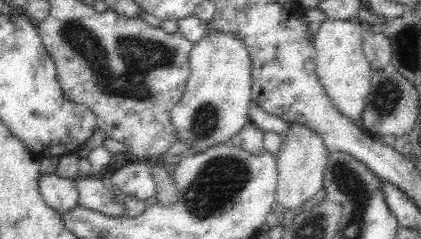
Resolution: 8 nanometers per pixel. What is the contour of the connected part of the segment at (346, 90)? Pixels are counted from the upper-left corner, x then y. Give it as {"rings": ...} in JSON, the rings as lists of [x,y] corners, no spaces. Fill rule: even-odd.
{"rings":[[[329,20],[322,23],[314,37],[316,73],[335,108],[352,121],[359,121],[368,92],[371,69],[364,55],[363,35],[366,25],[351,20]]]}

